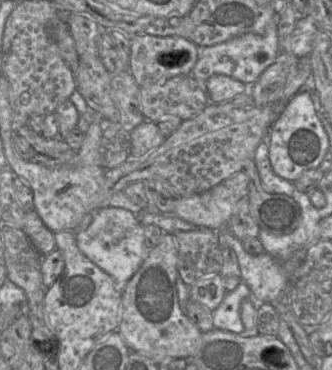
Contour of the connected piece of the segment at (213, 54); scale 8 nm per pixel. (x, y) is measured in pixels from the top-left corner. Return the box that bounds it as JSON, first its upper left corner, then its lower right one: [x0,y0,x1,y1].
[191,16,280,88]

